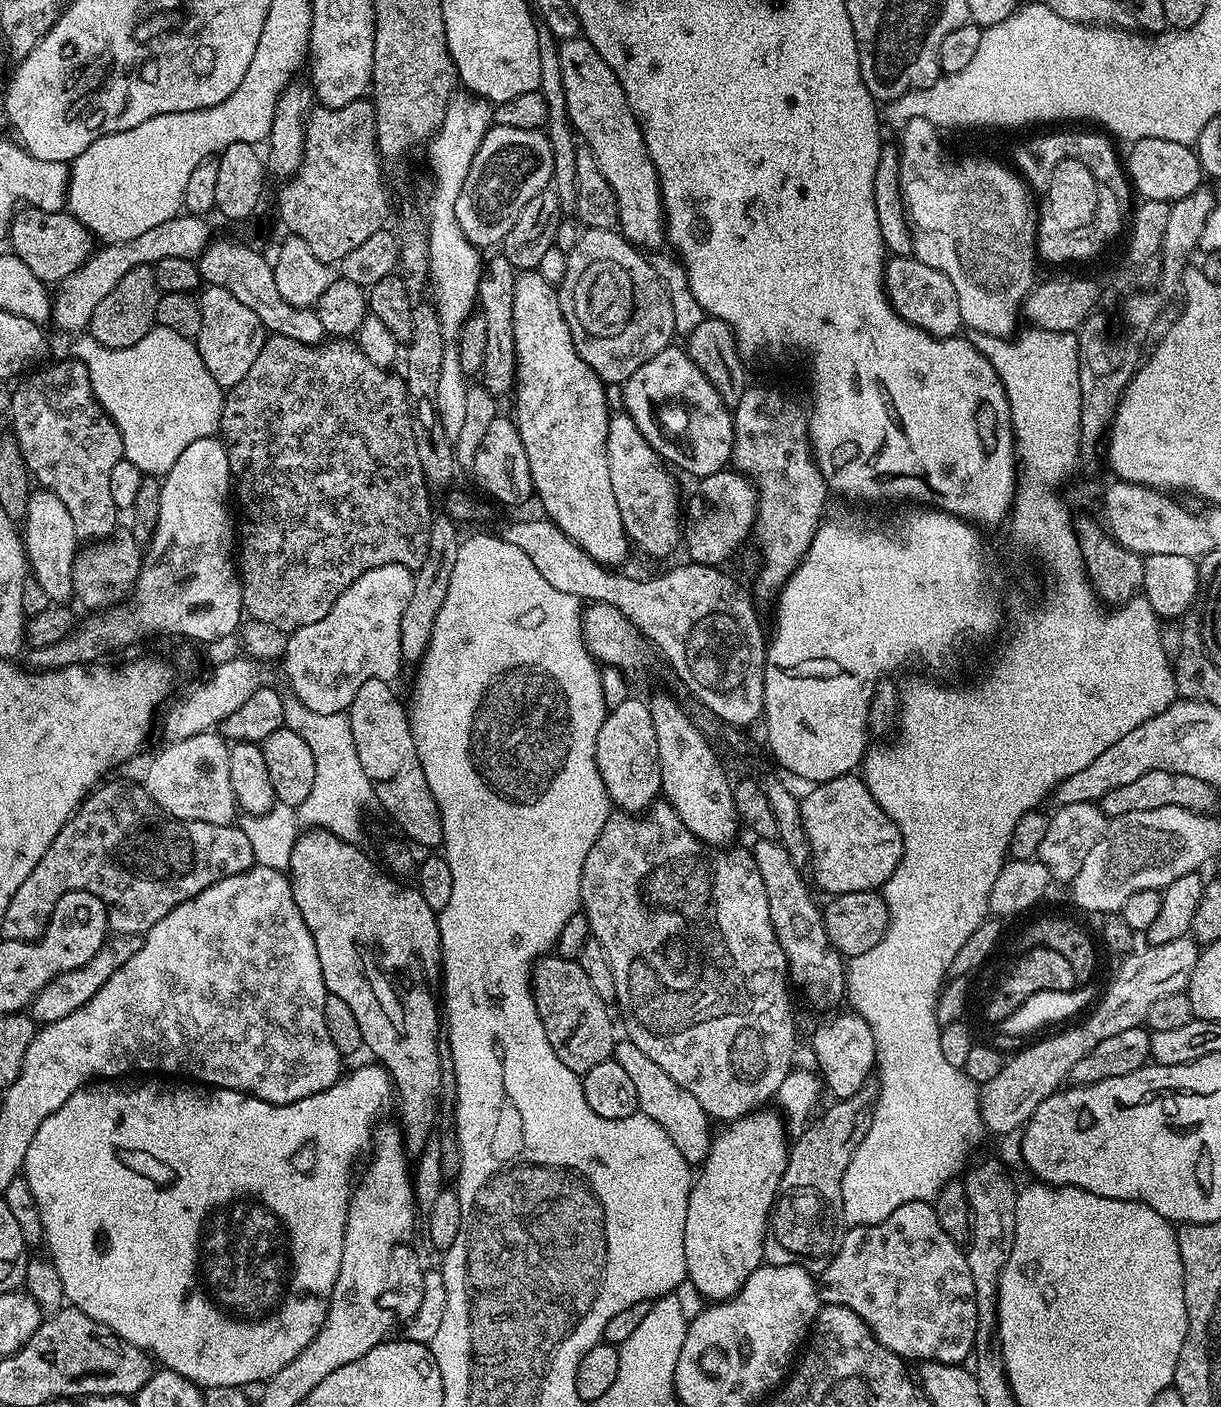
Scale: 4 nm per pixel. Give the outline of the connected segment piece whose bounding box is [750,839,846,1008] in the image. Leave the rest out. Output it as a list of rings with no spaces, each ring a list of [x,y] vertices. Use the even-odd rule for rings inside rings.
[[[757,839],[755,843],[756,845],[751,845],[750,851],[756,860],[758,874],[762,874],[762,883],[766,886],[766,902],[770,902],[770,922],[774,926],[774,934],[788,959],[791,979],[795,983],[797,980],[804,987],[804,992],[814,1007],[832,1008],[839,1000],[843,1001],[846,996],[846,960],[832,945],[826,934],[821,905],[819,903],[816,905],[816,900],[812,897],[811,890],[808,889],[809,881],[805,873],[794,866],[790,854],[781,846],[779,839]]]

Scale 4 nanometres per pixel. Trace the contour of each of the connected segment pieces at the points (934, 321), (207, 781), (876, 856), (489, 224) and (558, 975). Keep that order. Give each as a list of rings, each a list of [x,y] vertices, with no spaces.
[[[915,255],[892,256],[884,266],[884,291],[893,310],[906,322],[926,330],[931,336],[955,336],[961,331],[962,321],[958,310],[958,294],[950,278],[934,266],[917,260]]]
[[[219,731],[194,734],[194,738],[173,740],[152,760],[142,787],[163,812],[180,820],[230,824],[237,819],[236,795],[230,787],[230,744]]]
[[[849,774],[830,778],[824,784],[809,787],[809,792],[800,800],[802,826],[806,830],[808,845],[812,851],[810,861],[811,879],[832,896],[841,896],[843,892],[875,892],[883,889],[885,882],[894,874],[898,862],[902,862],[904,839],[898,826],[874,802],[874,794],[864,785],[859,775]]]
[[[501,124],[489,128],[486,138],[482,138],[482,146],[478,146],[478,154],[474,154],[474,162],[470,162],[470,172],[462,182],[458,200],[454,202],[454,218],[458,218],[458,226],[464,237],[481,250],[487,250],[491,244],[499,245],[503,242],[506,234],[510,234],[510,226],[518,222],[522,206],[526,206],[526,202],[530,202],[534,194],[551,185],[553,166],[550,142],[543,131],[518,130]]]
[[[555,954],[541,956],[532,969],[532,997],[538,1010],[538,1018],[542,1018],[542,1030],[546,1030],[546,1038],[550,1038],[550,1046],[554,1046],[554,1054],[562,1058],[565,1066],[570,1066],[577,1074],[594,1070],[598,1062],[613,1059],[614,1039],[612,1040],[612,1016],[608,1013],[609,1005],[598,996],[590,978],[586,976],[578,960],[567,960]]]

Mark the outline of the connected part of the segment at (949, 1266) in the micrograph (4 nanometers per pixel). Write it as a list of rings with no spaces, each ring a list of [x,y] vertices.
[[[927,1200],[906,1202],[906,1206],[898,1206],[898,1210],[894,1210],[894,1214],[890,1214],[890,1218],[877,1224],[857,1224],[849,1227],[838,1246],[838,1254],[834,1254],[831,1262],[825,1266],[823,1272],[819,1273],[818,1287],[820,1299],[824,1304],[846,1306],[850,1310],[854,1310],[854,1314],[858,1314],[858,1318],[862,1318],[866,1322],[866,1326],[874,1334],[877,1342],[905,1361],[927,1362],[933,1360],[943,1364],[963,1365],[964,1359],[967,1356],[969,1359],[973,1355],[976,1346],[976,1295],[974,1294],[974,1278],[970,1278],[968,1257],[958,1241],[950,1238],[950,1234],[946,1234],[946,1230],[942,1230],[935,1207]]]

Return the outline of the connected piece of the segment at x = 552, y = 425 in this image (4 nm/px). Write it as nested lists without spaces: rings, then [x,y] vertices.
[[[524,270],[517,275],[514,282],[514,346],[516,347],[516,429],[522,434],[522,446],[526,446],[526,459],[530,462],[530,478],[532,479],[532,491],[535,499],[540,499],[544,507],[543,515],[552,520],[561,530],[571,538],[574,543],[582,548],[594,560],[605,566],[616,566],[628,556],[630,541],[622,526],[622,514],[618,514],[618,501],[614,499],[614,486],[610,486],[610,462],[606,462],[606,438],[608,437],[608,396],[604,393],[606,384],[598,374],[582,360],[575,349],[574,339],[571,338],[570,326],[563,317],[562,307],[559,305],[559,294],[554,284],[543,276],[540,270]]]

